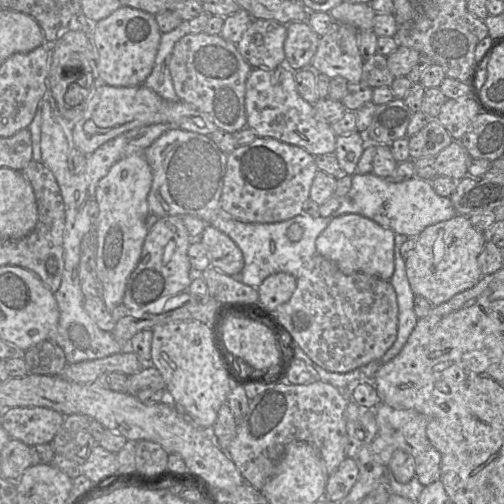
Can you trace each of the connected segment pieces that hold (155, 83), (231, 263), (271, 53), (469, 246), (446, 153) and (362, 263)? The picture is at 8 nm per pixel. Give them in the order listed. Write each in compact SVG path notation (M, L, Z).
M182 21L174 30L161 34L153 69L142 84L168 101L179 100L174 90L169 64L176 42L187 34L189 21Z
M207 224L200 241L208 251L211 267L229 276L241 273L244 267L242 251L228 235Z
M254 19L237 48L252 68L273 69L285 62L287 26L275 20Z
M455 215L449 220L427 226L416 236L416 244L405 260L406 275L415 295L438 306L455 294L472 288L482 277L478 256L486 240L471 225L469 217Z
M453 140L435 156L437 176L447 176L457 181L467 175L470 155L460 143Z
M359 214L335 217L316 239L316 251L332 261L344 273L362 272L383 280L394 273L395 233Z

